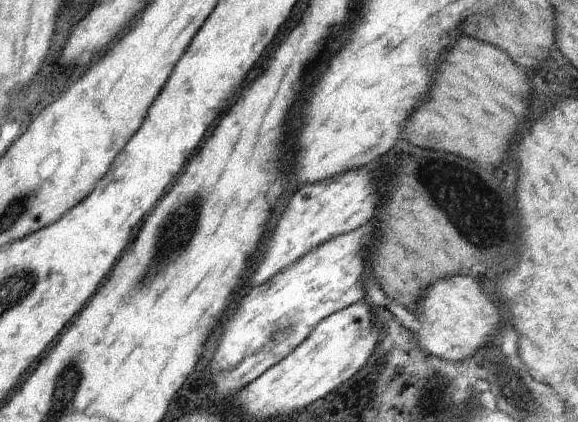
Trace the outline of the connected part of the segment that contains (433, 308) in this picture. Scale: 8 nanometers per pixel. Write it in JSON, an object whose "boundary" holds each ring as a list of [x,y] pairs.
{"boundary":[[[465,275],[449,276],[428,287],[415,317],[422,322],[419,331],[413,333],[417,345],[427,354],[452,362],[466,360],[487,347],[501,328],[499,307],[475,279]]]}

